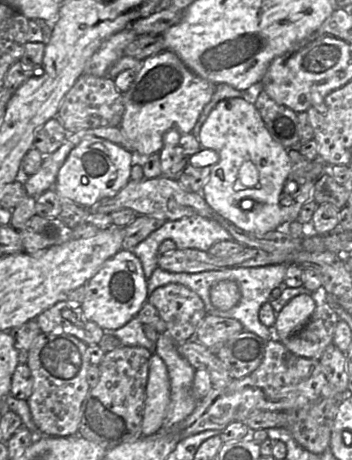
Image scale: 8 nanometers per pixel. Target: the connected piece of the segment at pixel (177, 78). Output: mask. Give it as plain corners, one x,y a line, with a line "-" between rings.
165,49
143,60
129,89
123,93
124,113
119,128
129,141
131,151
148,157
161,151
164,137
168,132
189,134
202,109
211,100
216,86
216,84
194,74
172,51

